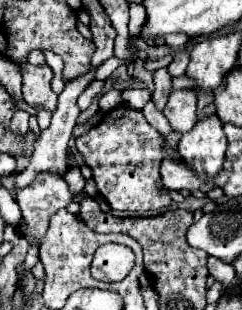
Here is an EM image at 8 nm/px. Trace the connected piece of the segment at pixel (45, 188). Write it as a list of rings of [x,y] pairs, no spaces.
[[[42,172],[30,186],[18,192],[16,202],[26,220],[26,234],[34,234],[42,240],[50,216],[56,210],[66,208],[72,202],[72,194],[62,176]]]

